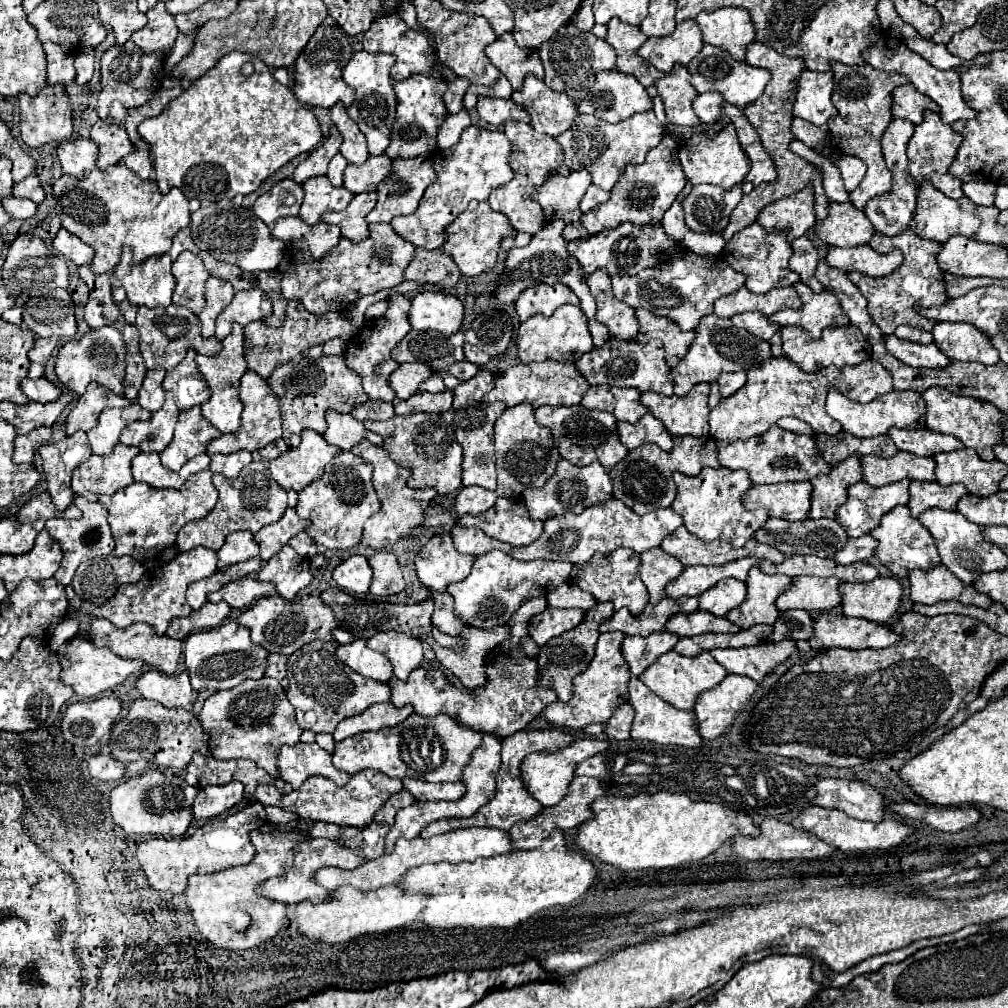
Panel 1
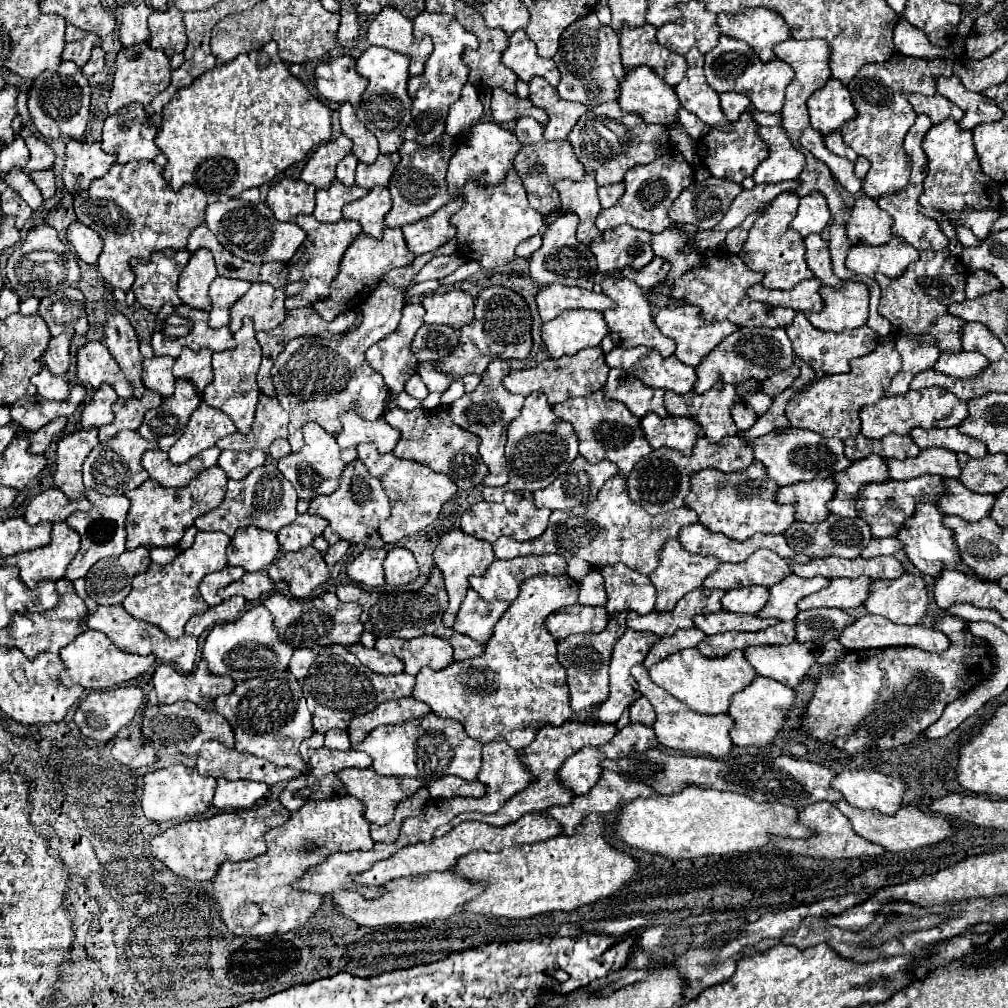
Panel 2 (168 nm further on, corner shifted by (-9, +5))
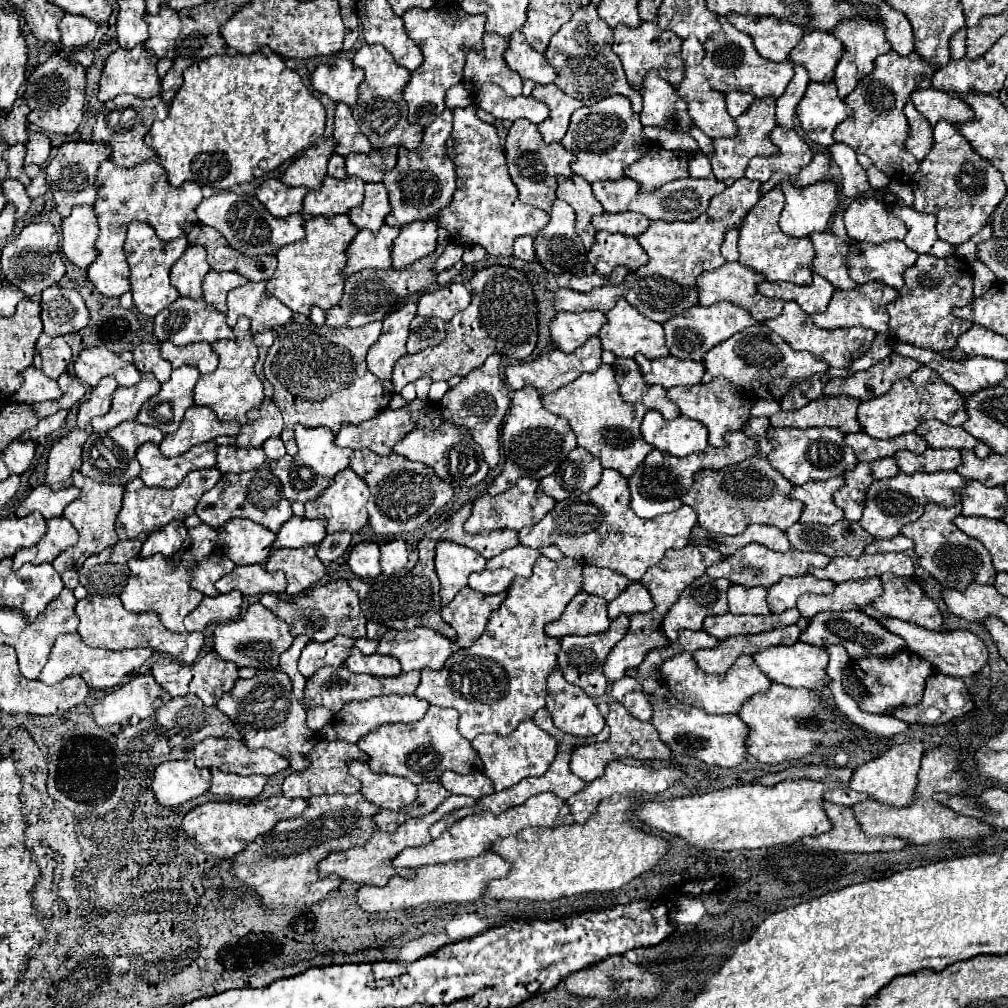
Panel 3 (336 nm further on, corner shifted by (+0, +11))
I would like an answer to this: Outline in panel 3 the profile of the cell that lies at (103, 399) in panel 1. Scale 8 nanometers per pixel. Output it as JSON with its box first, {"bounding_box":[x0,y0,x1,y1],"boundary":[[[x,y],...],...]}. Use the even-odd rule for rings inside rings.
{"bounding_box":[78,377,116,429],"boundary":[[[104,377],[88,397],[84,397],[84,401],[78,407],[78,427],[84,429],[92,417],[96,415],[106,415],[110,411],[110,403],[112,403],[112,393],[116,389],[116,381],[112,377]]]}

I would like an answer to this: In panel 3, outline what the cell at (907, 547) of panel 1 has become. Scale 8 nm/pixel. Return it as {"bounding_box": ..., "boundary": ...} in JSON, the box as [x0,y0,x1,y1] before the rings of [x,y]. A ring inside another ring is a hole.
{"bounding_box":[902,503,996,589],"boundary":[[[926,503],[926,509],[922,517],[916,523],[910,523],[902,527],[902,535],[910,537],[914,541],[914,553],[918,557],[918,563],[924,571],[928,571],[936,581],[942,585],[948,585],[952,589],[964,589],[968,583],[980,579],[982,585],[994,585],[996,569],[992,565],[990,553],[984,549],[982,543],[976,543],[976,539],[964,535],[952,519],[960,515],[960,507],[944,507],[938,503]]]}

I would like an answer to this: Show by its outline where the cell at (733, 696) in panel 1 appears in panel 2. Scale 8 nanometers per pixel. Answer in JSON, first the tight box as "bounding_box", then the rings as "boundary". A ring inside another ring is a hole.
{"bounding_box":[729,677,795,747],"boundary":[[[755,677],[755,681],[747,685],[747,689],[731,697],[729,715],[735,719],[735,727],[731,729],[733,743],[739,747],[767,747],[769,743],[773,743],[773,739],[785,723],[787,713],[793,707],[793,701],[795,689],[767,677]]]}

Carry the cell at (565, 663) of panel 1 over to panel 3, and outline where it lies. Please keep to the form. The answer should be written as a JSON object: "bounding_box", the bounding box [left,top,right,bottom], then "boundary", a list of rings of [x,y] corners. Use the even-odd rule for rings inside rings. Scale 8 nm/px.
{"bounding_box":[558,615,628,697],"boundary":[[[620,615],[618,619],[614,619],[608,627],[608,631],[602,633],[594,633],[594,635],[586,635],[586,637],[562,637],[562,649],[558,653],[558,669],[562,671],[564,679],[576,687],[580,687],[588,697],[600,697],[608,691],[608,681],[602,673],[602,665],[610,653],[610,649],[626,635],[628,629],[628,617]]]}

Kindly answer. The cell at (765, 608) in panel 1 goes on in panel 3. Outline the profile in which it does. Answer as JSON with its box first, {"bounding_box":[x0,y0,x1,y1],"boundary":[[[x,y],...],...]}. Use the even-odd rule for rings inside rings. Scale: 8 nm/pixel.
{"bounding_box":[768,575,834,613],"boundary":[[[804,575],[804,577],[786,577],[774,583],[768,589],[768,609],[772,613],[782,613],[790,607],[796,607],[796,601],[802,593],[830,593],[834,589],[832,581],[822,581],[816,579],[814,575]]]}

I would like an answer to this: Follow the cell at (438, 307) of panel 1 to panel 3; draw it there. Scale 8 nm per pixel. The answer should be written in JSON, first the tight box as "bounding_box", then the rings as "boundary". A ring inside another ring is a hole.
{"bounding_box":[418,283,470,321],"boundary":[[[448,283],[432,293],[424,293],[418,299],[418,315],[438,317],[450,321],[454,313],[466,309],[470,303],[470,291],[462,283]]]}

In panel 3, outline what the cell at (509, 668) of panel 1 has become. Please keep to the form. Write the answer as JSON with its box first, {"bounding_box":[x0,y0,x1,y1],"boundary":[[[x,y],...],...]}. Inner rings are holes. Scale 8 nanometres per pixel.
{"bounding_box":[416,555,582,741],"boundary":[[[544,555],[538,557],[532,569],[532,577],[516,577],[508,589],[504,603],[490,615],[484,635],[470,647],[454,651],[442,669],[422,669],[420,683],[416,687],[416,697],[438,707],[454,707],[460,711],[460,733],[472,741],[482,733],[510,735],[520,721],[532,719],[540,707],[546,707],[546,681],[556,667],[556,655],[560,651],[560,641],[544,633],[544,625],[558,619],[570,599],[582,591],[582,567],[574,559],[564,557],[562,561],[550,561]]]}

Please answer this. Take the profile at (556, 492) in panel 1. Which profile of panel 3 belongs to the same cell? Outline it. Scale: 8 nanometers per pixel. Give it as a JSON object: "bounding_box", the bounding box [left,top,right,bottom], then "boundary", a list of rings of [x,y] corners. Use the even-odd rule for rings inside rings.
{"bounding_box":[540,447,602,501],"boundary":[[[576,447],[566,461],[568,469],[560,469],[558,475],[552,473],[540,481],[540,491],[556,501],[588,493],[602,475],[600,459],[580,447]]]}

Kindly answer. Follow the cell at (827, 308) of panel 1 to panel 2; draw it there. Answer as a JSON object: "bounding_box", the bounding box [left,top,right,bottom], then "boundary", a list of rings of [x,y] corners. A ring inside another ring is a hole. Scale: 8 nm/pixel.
{"bounding_box":[805,281,869,333],"boundary":[[[845,281],[841,289],[823,287],[825,307],[821,313],[805,313],[813,327],[839,333],[843,329],[863,327],[869,319],[869,287],[865,283]]]}

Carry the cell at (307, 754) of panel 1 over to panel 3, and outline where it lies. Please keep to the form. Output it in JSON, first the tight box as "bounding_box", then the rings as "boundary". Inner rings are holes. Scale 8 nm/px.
{"bounding_box":[282,741,368,799],"boundary":[[[320,741],[310,753],[308,753],[308,759],[310,759],[310,765],[300,771],[300,773],[290,773],[284,783],[282,783],[282,791],[286,797],[302,797],[302,799],[308,799],[308,797],[314,797],[314,795],[332,795],[332,793],[356,793],[360,789],[360,783],[358,779],[354,779],[350,773],[348,773],[348,767],[346,763],[352,761],[352,759],[358,759],[358,761],[368,761],[366,753],[360,751],[354,743],[346,743],[346,741]]]}

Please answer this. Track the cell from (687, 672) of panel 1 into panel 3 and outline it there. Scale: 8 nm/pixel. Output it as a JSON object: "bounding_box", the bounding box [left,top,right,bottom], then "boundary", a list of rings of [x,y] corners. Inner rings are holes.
{"bounding_box":[660,651,770,713],"boundary":[[[682,651],[680,655],[662,661],[660,679],[666,683],[666,687],[678,701],[694,707],[702,707],[708,713],[736,713],[744,699],[748,699],[758,691],[766,691],[766,687],[770,687],[770,679],[756,667],[750,655],[740,655],[726,673],[716,675],[702,671],[694,661],[694,657],[688,651]]]}

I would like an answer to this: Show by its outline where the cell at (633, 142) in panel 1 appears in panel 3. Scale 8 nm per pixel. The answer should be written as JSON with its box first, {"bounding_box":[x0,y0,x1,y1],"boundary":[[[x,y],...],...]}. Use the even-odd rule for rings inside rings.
{"bounding_box":[562,95,652,183],"boundary":[[[610,95],[590,107],[580,107],[572,113],[570,127],[562,139],[562,145],[576,155],[572,173],[584,177],[588,183],[594,183],[598,179],[622,179],[624,169],[642,159],[650,151],[652,141],[646,139],[642,123],[632,111],[628,97]]]}

